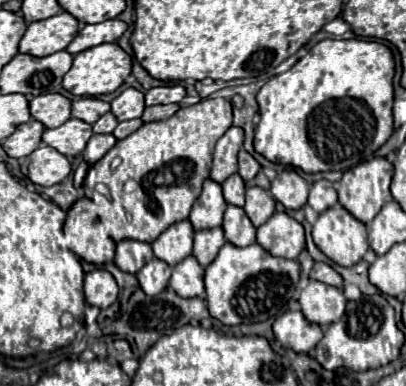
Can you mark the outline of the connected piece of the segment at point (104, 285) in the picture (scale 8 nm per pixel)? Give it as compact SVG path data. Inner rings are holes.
M94 269L84 277L84 295L86 303L106 309L118 299L118 285L106 269Z

